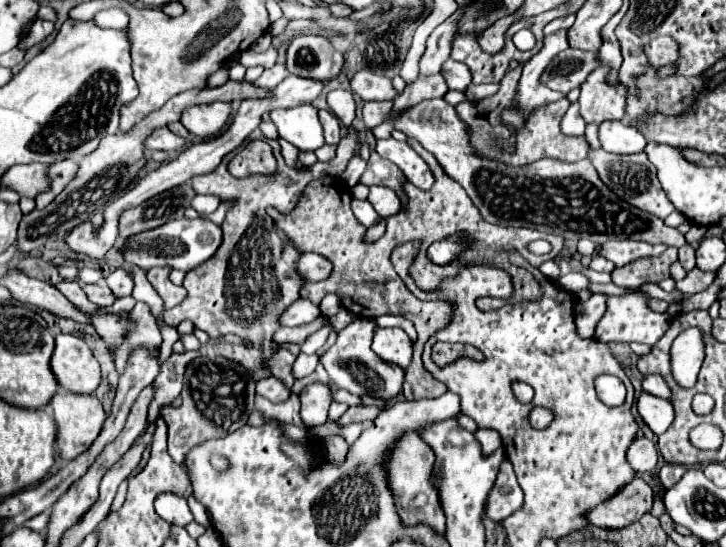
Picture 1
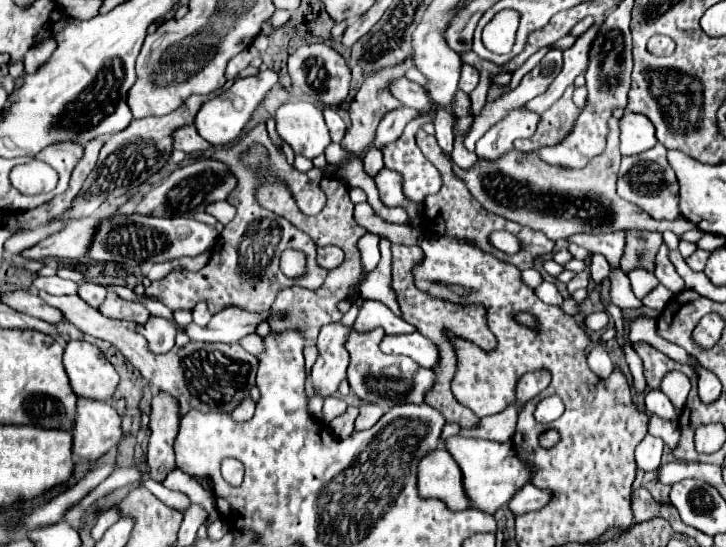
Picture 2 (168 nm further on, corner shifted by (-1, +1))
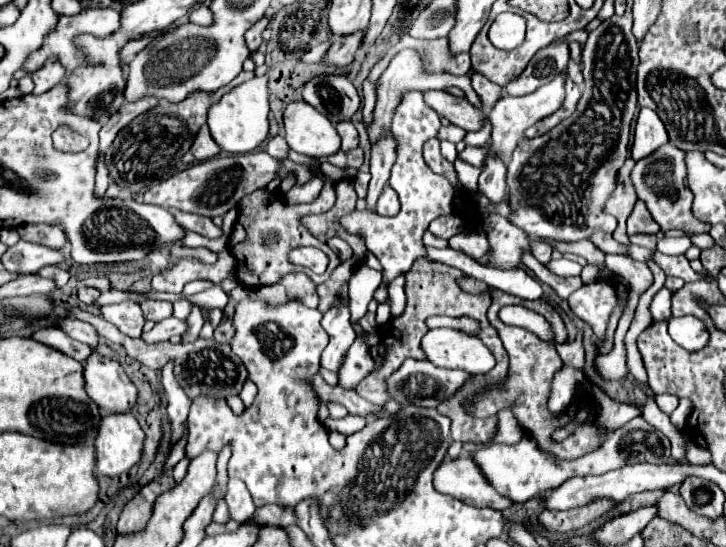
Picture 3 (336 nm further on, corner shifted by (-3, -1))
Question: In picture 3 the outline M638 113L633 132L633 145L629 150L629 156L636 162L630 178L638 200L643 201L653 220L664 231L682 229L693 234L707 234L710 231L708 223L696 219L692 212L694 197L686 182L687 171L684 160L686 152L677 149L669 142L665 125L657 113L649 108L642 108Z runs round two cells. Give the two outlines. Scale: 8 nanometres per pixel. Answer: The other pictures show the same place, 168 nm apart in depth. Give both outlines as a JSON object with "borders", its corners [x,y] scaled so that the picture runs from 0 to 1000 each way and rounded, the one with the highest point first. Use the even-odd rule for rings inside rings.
{"borders":[[[[884,197],[879,207],[872,241],[872,265],[866,274],[866,285],[875,296],[897,283],[910,265],[921,260],[916,229],[905,207],[894,197]]],[[[924,260],[910,265],[897,283],[876,294],[868,318],[869,333],[879,366],[886,367],[909,419],[915,422],[939,419],[955,428],[974,428],[978,422],[975,408],[967,408],[966,402],[959,400],[953,388],[956,360],[945,333],[944,282],[945,278],[933,272]]]]}

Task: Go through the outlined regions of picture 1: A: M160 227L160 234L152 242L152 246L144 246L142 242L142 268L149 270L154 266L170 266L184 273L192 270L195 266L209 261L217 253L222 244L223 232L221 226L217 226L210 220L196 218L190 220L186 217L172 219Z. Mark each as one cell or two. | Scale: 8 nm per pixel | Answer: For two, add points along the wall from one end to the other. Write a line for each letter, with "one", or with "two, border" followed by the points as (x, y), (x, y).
A: one

